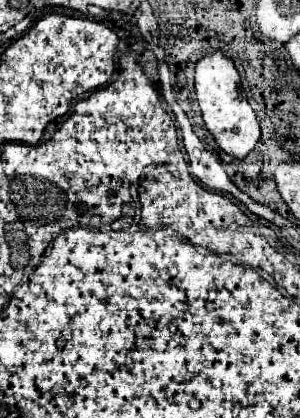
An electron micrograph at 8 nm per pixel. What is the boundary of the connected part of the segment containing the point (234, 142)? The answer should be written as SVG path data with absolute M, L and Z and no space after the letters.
M221 50L203 56L195 68L195 90L197 90L197 102L203 114L203 122L207 130L215 136L219 148L237 160L245 158L253 150L261 134L259 134L259 122L255 118L255 112L241 90L239 72L233 60L225 56Z

